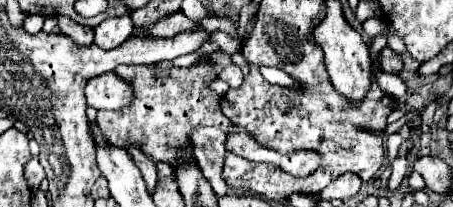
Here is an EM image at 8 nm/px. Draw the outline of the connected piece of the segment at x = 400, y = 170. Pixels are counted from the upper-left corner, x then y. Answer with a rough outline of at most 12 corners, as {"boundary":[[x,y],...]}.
{"boundary":[[396,156],[388,188],[396,190],[406,176],[406,156]]}

